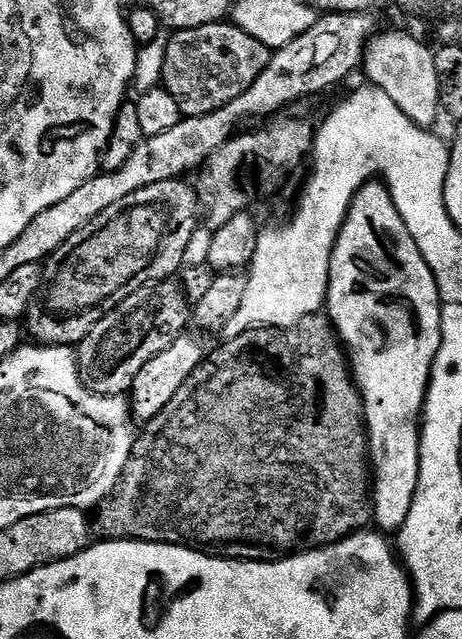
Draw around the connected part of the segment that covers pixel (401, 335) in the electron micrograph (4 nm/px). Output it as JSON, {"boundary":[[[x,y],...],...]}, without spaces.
{"boundary":[[[381,181],[364,183],[353,194],[331,253],[327,314],[347,352],[353,381],[365,406],[373,481],[373,523],[381,533],[401,530],[417,492],[421,417],[425,410],[425,394],[429,392],[429,378],[433,376],[433,362],[441,343],[442,306],[433,274],[423,261],[423,253],[419,253],[419,245],[415,245],[415,237],[411,237],[407,225],[399,217],[389,188]]]}

